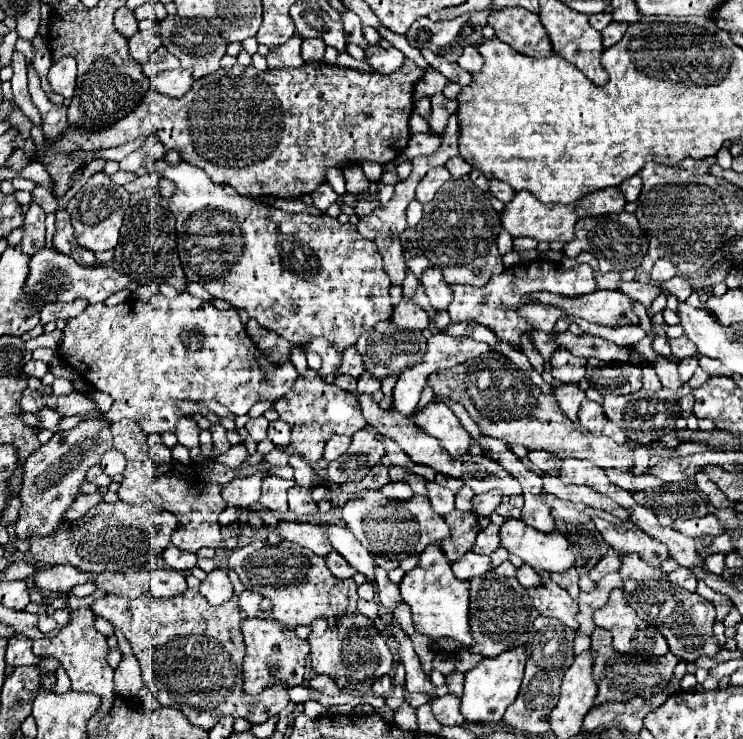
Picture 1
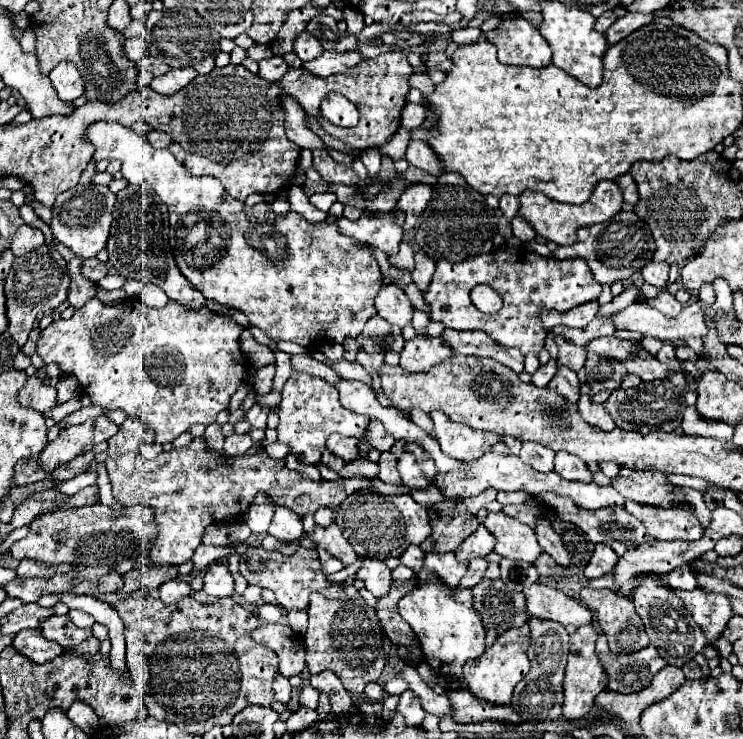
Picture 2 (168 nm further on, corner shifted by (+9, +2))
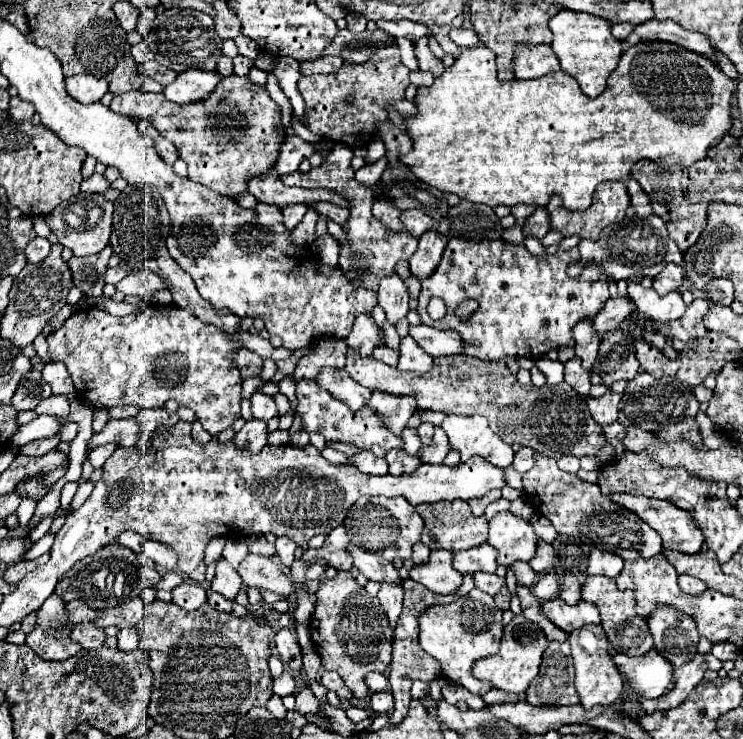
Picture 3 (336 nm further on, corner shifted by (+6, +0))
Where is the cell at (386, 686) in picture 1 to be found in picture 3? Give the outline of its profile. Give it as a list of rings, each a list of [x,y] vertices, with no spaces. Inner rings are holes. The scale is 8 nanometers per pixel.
[[[390,691],[372,693],[370,703],[372,703],[372,711],[376,711],[376,713],[388,713],[394,707],[394,699],[392,699],[392,693]]]

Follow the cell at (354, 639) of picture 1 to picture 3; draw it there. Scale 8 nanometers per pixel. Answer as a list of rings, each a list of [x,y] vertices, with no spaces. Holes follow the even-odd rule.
[[[318,567],[318,571],[320,571],[320,589],[316,591],[318,601],[316,601],[316,611],[314,611],[314,617],[312,617],[312,627],[308,627],[312,631],[312,643],[316,647],[316,653],[320,655],[322,667],[326,671],[336,671],[344,679],[348,689],[354,693],[354,697],[364,699],[364,697],[368,697],[368,685],[364,683],[366,673],[370,673],[370,671],[384,673],[388,669],[388,665],[390,665],[390,659],[392,659],[392,635],[394,633],[390,629],[386,613],[382,611],[382,607],[378,603],[378,597],[368,595],[368,591],[364,587],[360,587],[356,583],[356,579],[350,577],[348,571],[340,571],[336,575],[336,579],[324,577],[320,567]]]

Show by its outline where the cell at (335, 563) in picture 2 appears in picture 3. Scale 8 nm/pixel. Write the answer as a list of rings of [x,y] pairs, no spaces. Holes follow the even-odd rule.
[[[336,527],[330,531],[330,535],[326,537],[324,545],[320,549],[308,549],[302,559],[312,561],[312,559],[326,559],[328,565],[332,565],[336,571],[348,571],[352,567],[352,559],[350,555],[346,555],[346,531],[344,527]]]

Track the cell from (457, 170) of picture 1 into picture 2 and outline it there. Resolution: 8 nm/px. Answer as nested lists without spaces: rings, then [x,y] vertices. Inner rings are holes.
[[[411,139],[409,141],[409,147],[407,147],[407,155],[405,159],[415,165],[415,167],[421,167],[433,175],[441,175],[443,173],[443,167],[441,167],[441,161],[437,161],[433,149],[429,149],[425,145],[425,141],[421,139]]]

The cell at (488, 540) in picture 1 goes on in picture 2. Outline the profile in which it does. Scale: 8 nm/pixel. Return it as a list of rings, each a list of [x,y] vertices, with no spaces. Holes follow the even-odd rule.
[[[479,525],[479,529],[471,537],[467,537],[463,545],[459,545],[455,557],[457,561],[467,563],[475,557],[487,557],[493,551],[493,547],[495,547],[495,537],[491,537],[491,533],[483,525]]]

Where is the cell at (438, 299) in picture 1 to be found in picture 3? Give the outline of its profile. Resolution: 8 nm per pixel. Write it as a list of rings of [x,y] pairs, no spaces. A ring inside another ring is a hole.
[[[426,231],[418,241],[416,253],[410,257],[412,277],[416,277],[418,281],[428,279],[436,271],[446,243],[448,243],[448,239],[444,235],[438,235],[434,231]]]

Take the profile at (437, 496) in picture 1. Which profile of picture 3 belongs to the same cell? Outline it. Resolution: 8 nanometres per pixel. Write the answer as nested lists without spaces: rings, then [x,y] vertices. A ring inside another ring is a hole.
[[[404,429],[404,433],[402,433],[402,441],[404,441],[404,451],[410,455],[410,457],[416,457],[416,459],[420,459],[420,439],[418,439],[418,435],[416,435],[416,431],[414,429]]]

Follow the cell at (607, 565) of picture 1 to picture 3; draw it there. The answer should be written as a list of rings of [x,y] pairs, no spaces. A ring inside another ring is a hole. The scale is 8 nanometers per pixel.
[[[592,547],[590,561],[588,561],[588,575],[606,575],[606,577],[618,577],[624,567],[624,561],[608,551],[600,551]]]

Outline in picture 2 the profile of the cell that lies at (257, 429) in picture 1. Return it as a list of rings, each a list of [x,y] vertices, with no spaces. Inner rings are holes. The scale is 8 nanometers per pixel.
[[[255,403],[249,411],[247,411],[247,421],[253,425],[253,427],[259,427],[259,429],[265,429],[267,427],[267,415],[269,415],[271,407],[265,407],[265,405],[259,405]]]

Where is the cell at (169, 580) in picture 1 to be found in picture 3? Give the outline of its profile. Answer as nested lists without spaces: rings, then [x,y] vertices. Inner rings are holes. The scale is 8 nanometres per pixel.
[[[184,581],[172,591],[172,603],[182,607],[182,609],[198,609],[206,603],[206,591],[200,583],[196,581]]]

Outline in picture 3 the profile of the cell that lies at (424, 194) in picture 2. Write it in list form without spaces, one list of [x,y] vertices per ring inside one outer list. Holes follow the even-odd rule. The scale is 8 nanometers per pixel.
[[[406,209],[402,211],[400,215],[406,231],[412,235],[412,237],[420,237],[422,233],[426,233],[432,225],[434,225],[434,219],[428,217],[424,211],[420,209]]]

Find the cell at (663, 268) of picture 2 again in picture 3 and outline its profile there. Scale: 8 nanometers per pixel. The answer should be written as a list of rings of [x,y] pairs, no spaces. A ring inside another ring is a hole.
[[[668,263],[656,277],[654,277],[654,285],[652,289],[658,295],[668,295],[670,291],[678,291],[682,287],[684,281],[684,269],[680,265]]]

